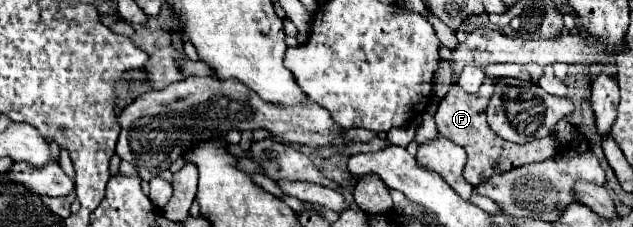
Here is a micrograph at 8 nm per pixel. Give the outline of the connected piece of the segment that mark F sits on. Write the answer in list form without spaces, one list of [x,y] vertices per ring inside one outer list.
[[[490,78],[484,80],[484,84],[480,86],[480,90],[476,94],[468,94],[468,92],[460,90],[460,86],[456,84],[442,98],[442,102],[440,102],[440,106],[434,114],[440,136],[450,138],[452,142],[456,142],[458,146],[462,146],[466,150],[468,162],[466,162],[466,168],[464,168],[464,178],[472,186],[484,184],[494,174],[502,174],[502,172],[508,172],[512,168],[520,168],[520,166],[532,164],[532,162],[544,162],[544,160],[548,160],[548,158],[552,158],[560,152],[560,142],[552,136],[540,138],[540,140],[528,142],[528,144],[512,144],[512,142],[502,140],[500,136],[496,136],[490,130],[490,126],[486,122],[486,114],[484,114],[488,98],[492,96],[492,90],[494,90],[494,80],[490,80]]]

